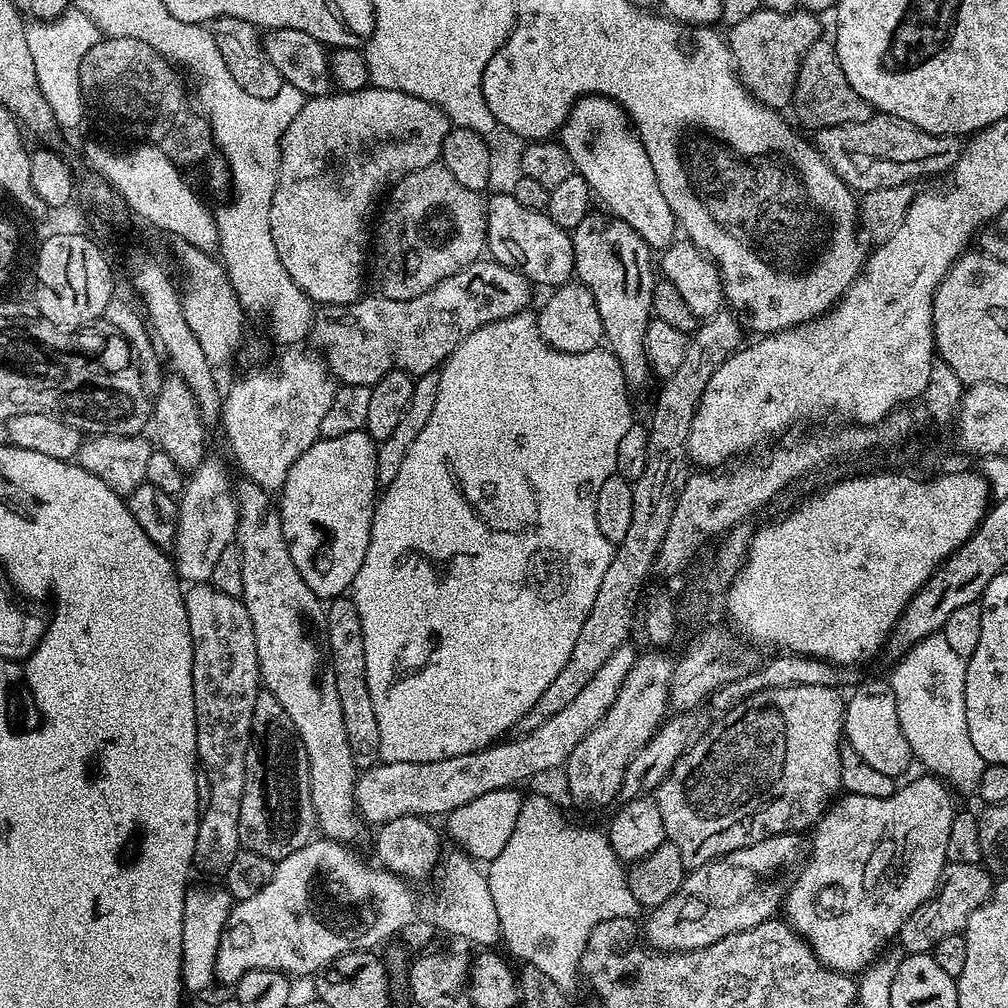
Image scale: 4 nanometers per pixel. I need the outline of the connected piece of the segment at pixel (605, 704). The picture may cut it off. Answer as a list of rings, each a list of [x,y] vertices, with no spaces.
[[[631,643],[618,646],[610,658],[606,658],[605,664],[598,669],[598,674],[582,686],[582,691],[576,695],[574,702],[566,706],[566,710],[558,710],[549,715],[549,720],[544,720],[529,736],[524,736],[521,740],[516,740],[513,744],[504,744],[497,742],[489,747],[482,748],[478,752],[462,754],[461,756],[449,756],[447,760],[435,760],[425,764],[415,764],[414,762],[394,762],[377,764],[367,770],[361,771],[356,777],[356,810],[360,814],[360,819],[372,826],[384,824],[387,820],[393,820],[399,816],[423,816],[433,818],[432,816],[443,817],[449,812],[453,812],[458,806],[466,806],[466,802],[474,802],[474,798],[482,798],[482,794],[490,794],[494,790],[503,788],[515,789],[516,784],[523,780],[528,780],[531,776],[536,776],[539,772],[544,772],[547,768],[556,768],[567,765],[570,754],[574,754],[574,746],[602,722],[602,718],[614,706],[618,698],[618,690],[622,690],[622,682],[626,682],[626,674],[634,666],[638,652],[632,649]]]

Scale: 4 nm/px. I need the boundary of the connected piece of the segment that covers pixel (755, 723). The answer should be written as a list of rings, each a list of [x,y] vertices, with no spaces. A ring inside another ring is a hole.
[[[790,685],[784,688],[771,688],[768,691],[756,692],[749,695],[748,701],[745,704],[736,705],[726,716],[722,717],[704,737],[697,739],[695,743],[689,746],[684,753],[678,756],[676,764],[667,772],[667,776],[661,782],[659,788],[654,792],[654,799],[658,810],[662,810],[662,822],[664,823],[664,835],[669,841],[672,841],[674,846],[678,846],[678,851],[682,856],[682,862],[684,863],[685,869],[691,870],[694,868],[703,868],[704,865],[710,863],[712,860],[719,860],[728,855],[729,852],[736,852],[739,848],[748,848],[752,844],[757,844],[763,840],[769,840],[772,836],[782,836],[785,834],[795,833],[796,828],[808,828],[811,829],[813,825],[819,821],[820,817],[824,815],[826,809],[829,807],[830,801],[841,791],[840,787],[840,749],[842,747],[842,725],[844,723],[844,709],[846,707],[845,701],[840,700],[840,696],[835,687],[828,687],[826,685]]]

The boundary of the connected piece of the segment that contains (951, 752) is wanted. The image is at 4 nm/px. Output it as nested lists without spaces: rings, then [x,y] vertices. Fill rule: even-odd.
[[[942,634],[927,636],[911,645],[908,652],[900,660],[896,673],[892,676],[890,687],[896,695],[898,706],[898,722],[902,726],[902,734],[906,734],[906,742],[910,746],[913,757],[925,764],[931,775],[947,782],[956,784],[960,792],[975,793],[978,778],[982,778],[985,761],[978,750],[974,750],[974,742],[970,742],[970,730],[966,726],[966,702],[964,701],[964,683],[968,665],[965,657],[954,654],[950,650],[950,642]]]

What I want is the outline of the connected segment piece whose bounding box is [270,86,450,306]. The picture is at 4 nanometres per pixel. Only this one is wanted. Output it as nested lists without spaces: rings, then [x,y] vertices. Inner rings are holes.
[[[369,86],[361,92],[340,92],[305,99],[298,118],[294,118],[294,122],[290,122],[290,126],[284,132],[283,140],[280,141],[280,177],[276,183],[274,198],[270,206],[270,230],[282,266],[286,266],[290,278],[307,294],[309,300],[313,302],[321,300],[319,303],[324,306],[350,304],[361,295],[360,275],[364,272],[364,219],[368,216],[368,207],[371,206],[376,191],[384,183],[387,185],[389,181],[401,180],[408,172],[425,168],[427,164],[437,163],[440,160],[440,147],[449,130],[450,121],[443,110],[422,98],[414,98],[410,94],[389,88]]]

